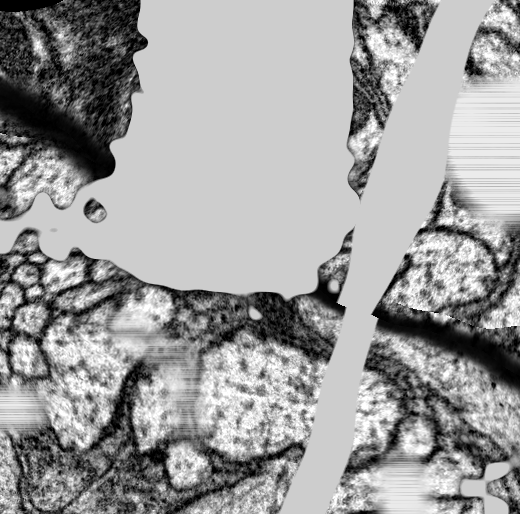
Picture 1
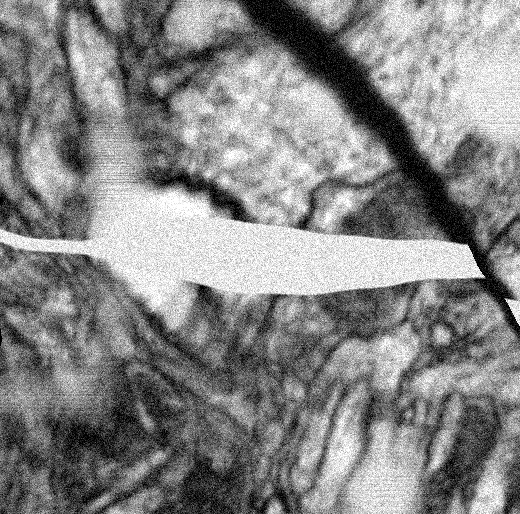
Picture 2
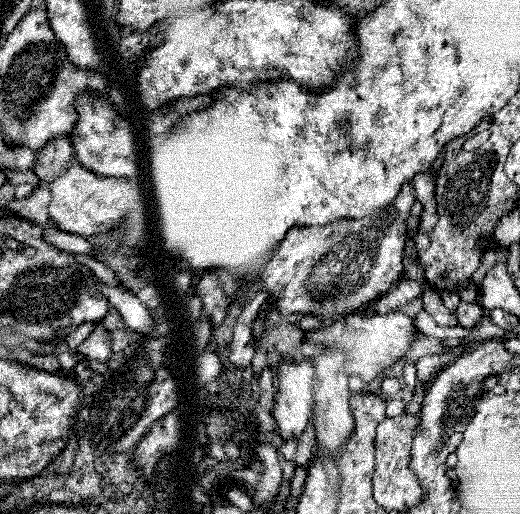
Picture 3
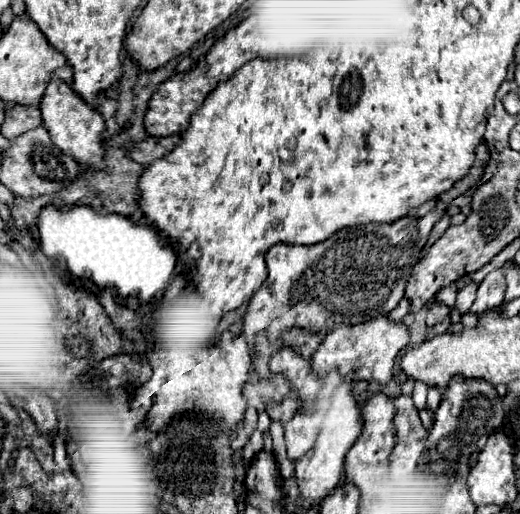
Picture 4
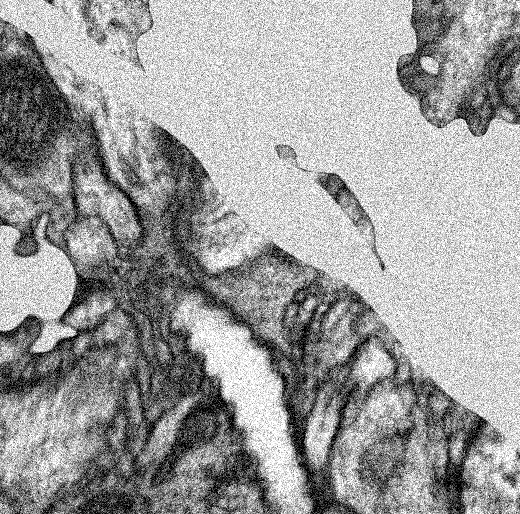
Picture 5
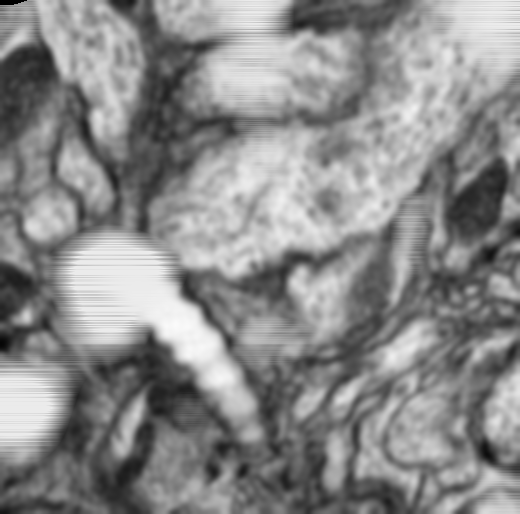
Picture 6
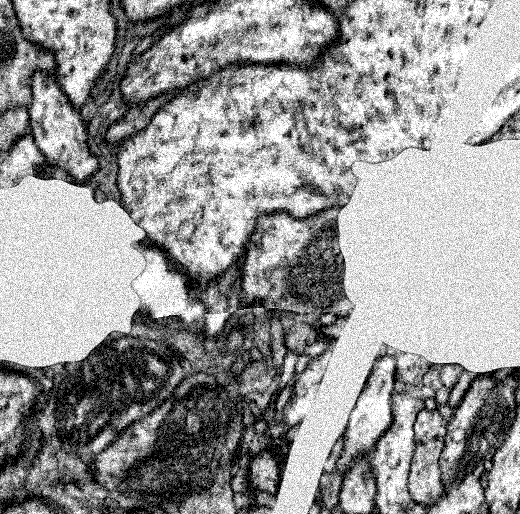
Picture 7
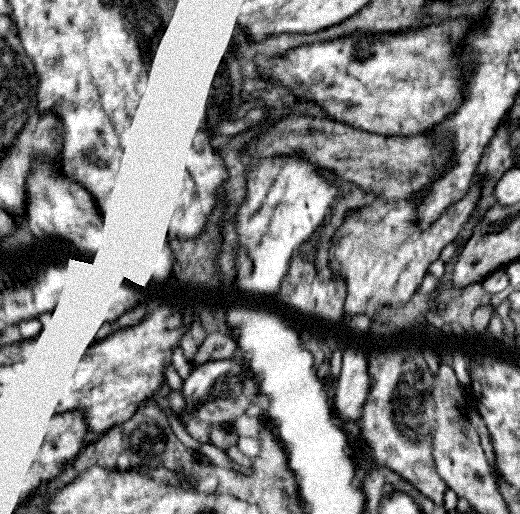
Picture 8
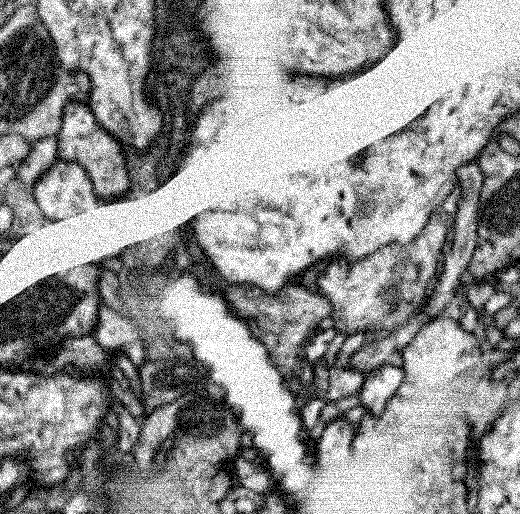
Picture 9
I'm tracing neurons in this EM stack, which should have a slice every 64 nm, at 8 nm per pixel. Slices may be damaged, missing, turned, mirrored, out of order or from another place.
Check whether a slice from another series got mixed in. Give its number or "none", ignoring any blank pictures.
1

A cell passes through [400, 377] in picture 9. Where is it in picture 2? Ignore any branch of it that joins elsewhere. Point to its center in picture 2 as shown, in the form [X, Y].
[344, 446]

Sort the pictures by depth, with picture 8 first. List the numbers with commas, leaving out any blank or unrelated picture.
8, 5, 9, 6, 3, 7, 2, 4

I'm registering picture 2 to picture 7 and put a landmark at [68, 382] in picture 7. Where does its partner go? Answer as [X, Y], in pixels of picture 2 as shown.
[76, 420]

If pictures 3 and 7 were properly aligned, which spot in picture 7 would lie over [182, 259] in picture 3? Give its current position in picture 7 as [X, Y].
[168, 253]

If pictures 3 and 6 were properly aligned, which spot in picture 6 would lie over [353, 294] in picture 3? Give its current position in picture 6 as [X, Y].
[378, 326]

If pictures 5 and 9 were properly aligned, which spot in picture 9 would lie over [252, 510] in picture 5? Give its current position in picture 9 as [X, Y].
[255, 503]

